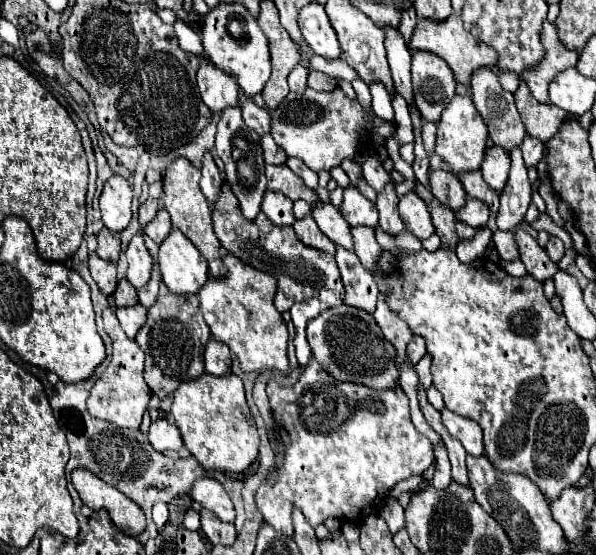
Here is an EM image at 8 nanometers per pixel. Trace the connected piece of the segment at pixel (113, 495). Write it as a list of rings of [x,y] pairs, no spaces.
[[[77,468],[71,474],[71,482],[79,492],[83,504],[91,510],[107,510],[113,524],[127,536],[139,536],[145,530],[145,514],[143,510],[117,488],[109,486],[93,472],[85,468]]]

